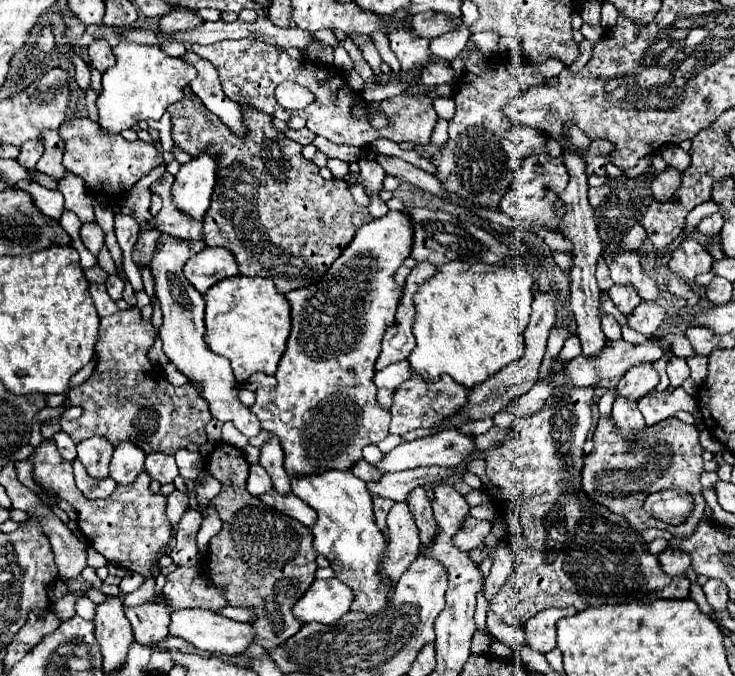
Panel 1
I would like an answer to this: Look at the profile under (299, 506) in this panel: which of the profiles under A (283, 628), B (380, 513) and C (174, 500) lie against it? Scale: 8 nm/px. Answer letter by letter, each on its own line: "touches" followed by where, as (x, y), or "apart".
A: touches (284, 514)
B: apart
C: apart

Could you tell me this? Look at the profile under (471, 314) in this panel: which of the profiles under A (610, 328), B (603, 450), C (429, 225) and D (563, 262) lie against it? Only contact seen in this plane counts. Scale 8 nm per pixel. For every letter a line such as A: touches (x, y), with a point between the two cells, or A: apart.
A: apart
B: apart
C: touches (474, 262)
D: apart

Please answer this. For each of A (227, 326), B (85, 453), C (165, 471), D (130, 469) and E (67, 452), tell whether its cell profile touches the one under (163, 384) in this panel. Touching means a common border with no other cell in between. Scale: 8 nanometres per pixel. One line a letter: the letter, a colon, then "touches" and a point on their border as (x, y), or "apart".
A: apart
B: touches (98, 435)
C: touches (161, 452)
D: touches (134, 443)
E: touches (69, 436)

